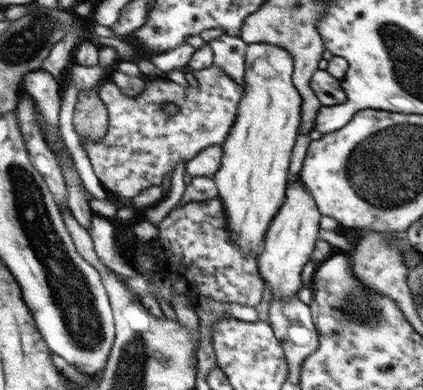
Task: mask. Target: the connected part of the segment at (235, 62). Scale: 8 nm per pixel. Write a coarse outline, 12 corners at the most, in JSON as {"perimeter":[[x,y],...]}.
{"perimeter":[[222,34],[209,41],[213,63],[245,88],[247,43]]}

